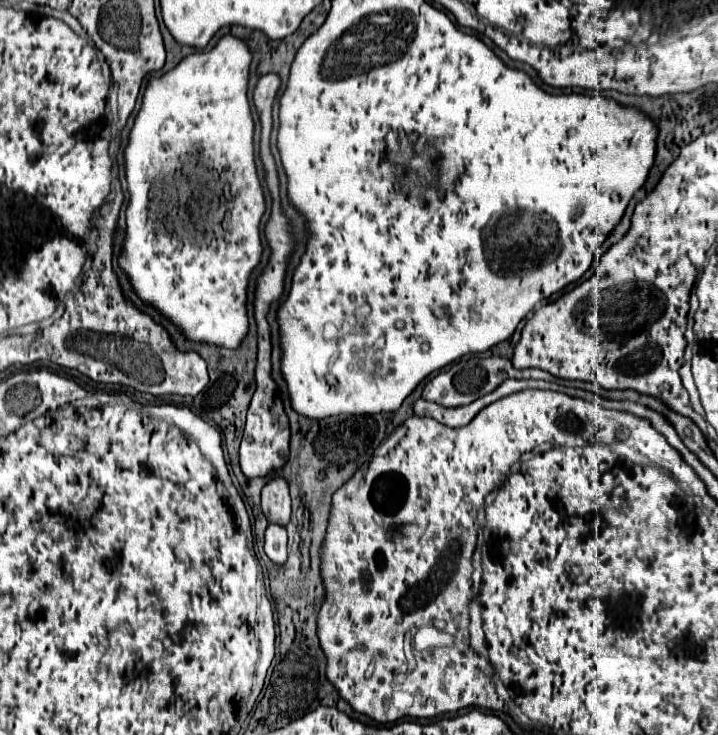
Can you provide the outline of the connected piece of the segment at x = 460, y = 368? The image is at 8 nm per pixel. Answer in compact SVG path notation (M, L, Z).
M464 355L456 363L452 363L446 371L440 371L434 379L424 385L422 399L438 403L442 407L458 407L476 401L478 397L494 391L502 381L502 357L478 357L478 355Z

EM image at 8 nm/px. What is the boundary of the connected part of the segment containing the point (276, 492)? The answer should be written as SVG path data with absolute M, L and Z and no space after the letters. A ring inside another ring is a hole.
M274 477L268 481L268 485L262 489L262 513L268 519L268 523L278 523L282 527L290 521L290 493L288 483L280 477Z

